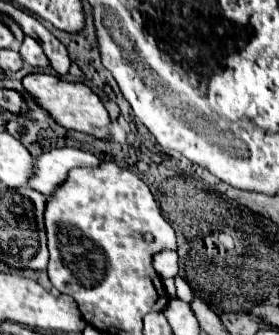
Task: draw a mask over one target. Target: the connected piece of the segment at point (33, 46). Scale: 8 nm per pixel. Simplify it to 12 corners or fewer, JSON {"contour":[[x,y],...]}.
{"contour":[[25,36],[19,52],[33,68],[47,68],[41,44]]}

